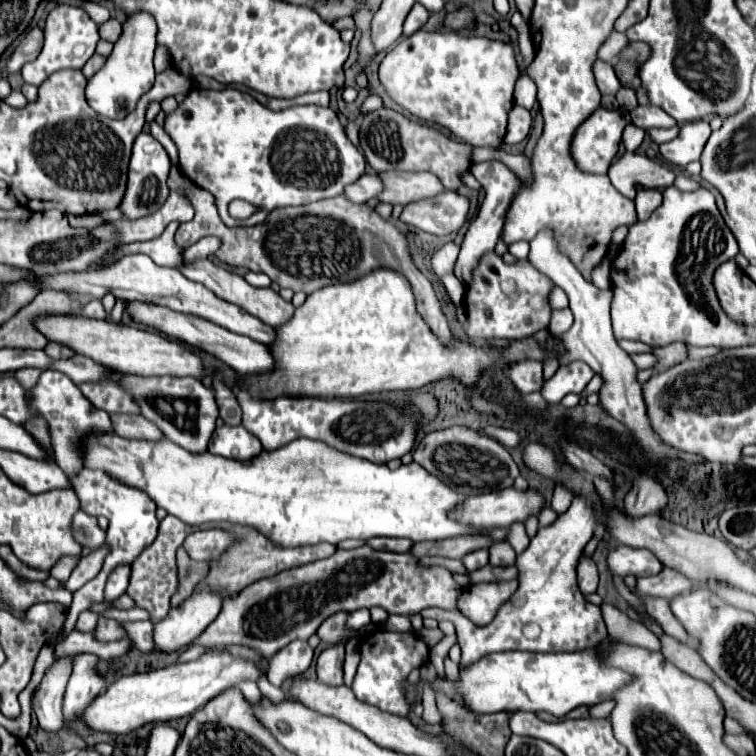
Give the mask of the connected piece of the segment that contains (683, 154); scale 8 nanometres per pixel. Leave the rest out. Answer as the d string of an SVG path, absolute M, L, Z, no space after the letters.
M693 121L689 125L681 125L679 137L669 143L663 143L659 147L659 151L667 161L671 161L679 167L685 167L687 163L697 161L701 157L703 147L709 139L707 133L709 133L707 121Z

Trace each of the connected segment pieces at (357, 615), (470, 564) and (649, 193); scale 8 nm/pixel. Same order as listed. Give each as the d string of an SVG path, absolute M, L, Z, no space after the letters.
M359 609L353 611L353 613L349 613L349 625L351 625L353 629L361 629L361 627L365 627L365 625L369 625L369 623L371 623L369 609Z
M477 549L477 551L467 553L461 561L463 561L465 569L471 573L471 571L475 571L475 569L479 569L479 567L489 563L489 553L487 553L487 549Z
M639 189L635 197L635 211L639 219L649 217L661 205L661 191L659 189Z

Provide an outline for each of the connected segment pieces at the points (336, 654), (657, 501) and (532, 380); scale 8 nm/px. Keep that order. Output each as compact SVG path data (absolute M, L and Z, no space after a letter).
M333 645L333 647L327 647L317 657L317 679L321 683L331 687L343 685L343 655L345 655L345 649L339 645Z
M645 475L633 481L633 487L625 499L629 517L643 517L647 513L657 513L665 505L667 505L667 495L663 487L655 479Z
M515 365L513 369L509 369L507 375L513 381L513 385L517 387L517 391L523 395L541 391L545 385L543 365Z

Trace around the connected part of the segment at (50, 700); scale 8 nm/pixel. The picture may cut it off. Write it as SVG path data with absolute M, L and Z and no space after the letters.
M61 657L53 667L47 669L39 689L31 697L31 707L39 719L39 727L47 733L57 733L63 727L61 701L65 693L65 685L71 673L71 657Z

